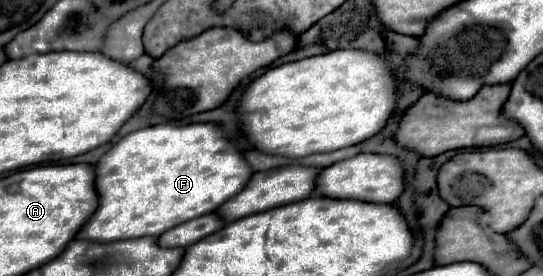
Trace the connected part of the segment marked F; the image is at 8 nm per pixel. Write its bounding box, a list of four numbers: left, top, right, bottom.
[78,123,252,241]

